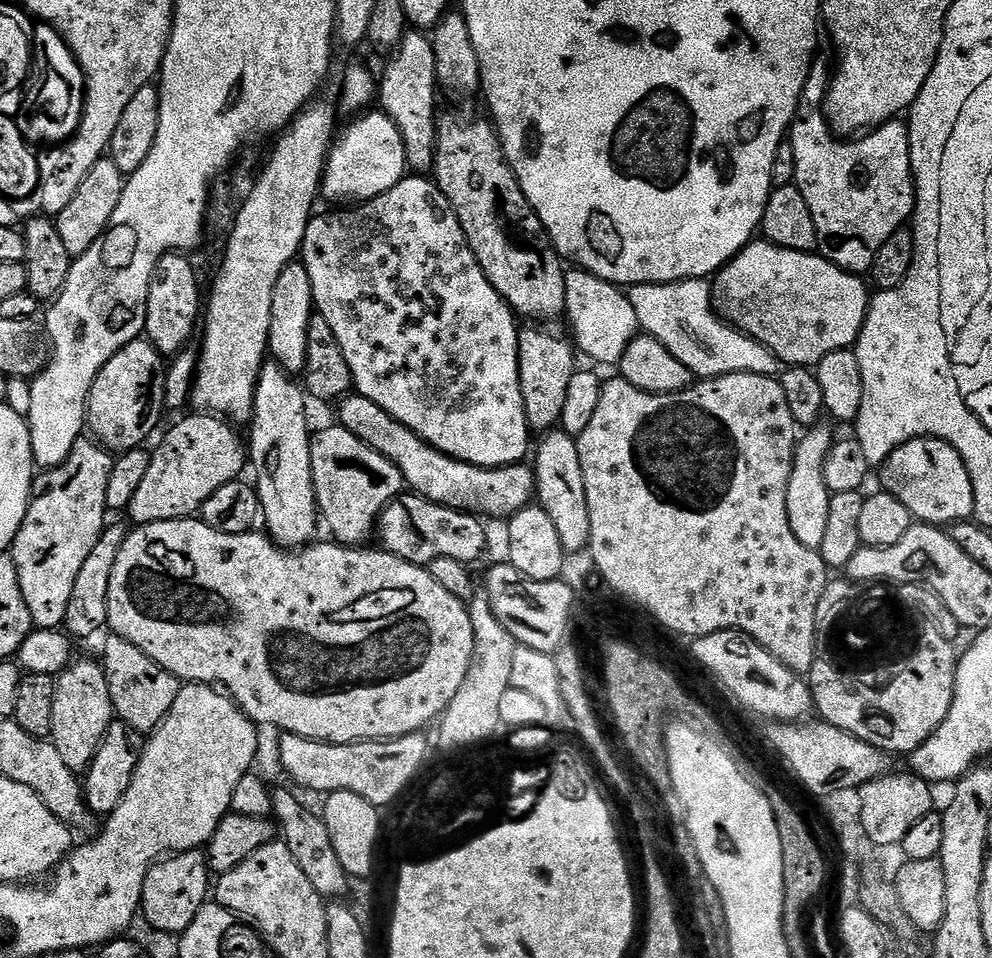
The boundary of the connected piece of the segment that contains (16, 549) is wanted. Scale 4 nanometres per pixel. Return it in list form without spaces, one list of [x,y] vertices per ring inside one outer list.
[[[83,435],[74,442],[74,450],[70,450],[64,462],[35,477],[26,518],[10,549],[33,629],[59,629],[63,625],[74,582],[106,527],[104,515],[110,512],[106,506],[106,485],[113,463],[109,449]]]

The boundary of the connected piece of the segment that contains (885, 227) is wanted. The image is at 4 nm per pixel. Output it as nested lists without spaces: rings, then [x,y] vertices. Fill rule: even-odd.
[[[817,59],[808,71],[800,105],[792,119],[790,142],[794,146],[795,185],[806,198],[810,214],[814,218],[814,230],[818,230],[818,252],[839,268],[853,274],[869,271],[886,238],[905,227],[916,209],[916,182],[912,179],[908,126],[903,119],[893,118],[879,128],[871,129],[859,138],[837,138],[828,122],[825,104],[828,99],[830,64]]]

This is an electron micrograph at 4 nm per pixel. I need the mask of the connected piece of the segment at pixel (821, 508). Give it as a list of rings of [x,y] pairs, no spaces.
[[[813,426],[799,437],[792,458],[792,473],[788,487],[790,530],[794,530],[794,538],[798,538],[802,546],[817,550],[822,546],[822,538],[826,535],[826,514],[830,510],[830,493],[824,481],[824,460],[834,443],[831,430],[824,427]]]

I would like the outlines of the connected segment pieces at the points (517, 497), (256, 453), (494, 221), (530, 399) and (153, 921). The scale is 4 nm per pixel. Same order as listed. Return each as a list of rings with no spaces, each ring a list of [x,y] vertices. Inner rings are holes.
[[[349,394],[339,401],[339,427],[350,430],[366,446],[378,450],[382,458],[394,462],[402,474],[405,485],[415,495],[425,496],[436,504],[445,504],[447,508],[458,508],[466,512],[488,516],[511,518],[533,503],[536,495],[536,473],[527,463],[510,464],[501,468],[479,468],[461,460],[442,454],[430,446],[414,430],[402,426],[382,406],[370,402],[370,398],[359,394]]]
[[[265,363],[258,374],[254,394],[250,421],[252,433],[246,436],[251,463],[252,460],[256,463],[254,487],[260,499],[262,524],[268,527],[267,535],[285,550],[299,550],[311,545],[317,539],[316,524],[318,528],[318,509],[310,466],[313,433],[308,432],[309,401],[305,389],[292,380],[295,379],[279,364]]]
[[[452,108],[449,112],[439,113],[434,182],[442,194],[446,194],[454,214],[458,214],[458,222],[466,234],[470,250],[474,250],[474,258],[478,258],[478,266],[482,266],[490,286],[498,290],[513,313],[520,318],[525,316],[528,322],[552,322],[548,320],[556,320],[559,316],[561,319],[566,306],[565,265],[509,166],[499,135],[487,115],[479,116],[468,108]]]
[[[524,326],[519,329],[518,374],[526,406],[526,422],[533,433],[551,432],[559,425],[570,378],[578,371],[577,349],[567,335],[559,336],[548,326]]]
[[[203,851],[177,852],[171,858],[161,859],[146,874],[146,882],[140,899],[142,920],[160,932],[185,932],[194,922],[210,896],[210,869]]]

